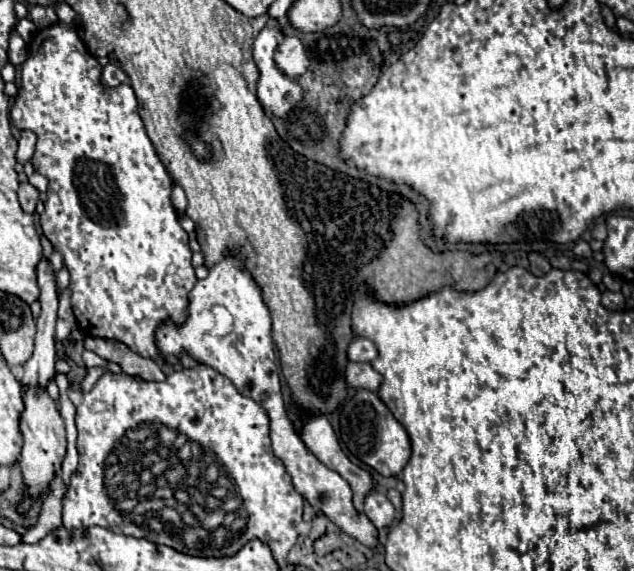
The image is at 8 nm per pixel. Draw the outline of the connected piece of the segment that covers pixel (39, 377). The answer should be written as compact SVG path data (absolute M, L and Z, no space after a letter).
M41 260L37 266L39 288L41 288L41 314L37 320L37 336L35 336L35 352L31 360L25 364L25 376L21 380L23 386L39 386L47 388L47 384L55 378L55 322L57 322L57 286L55 274L51 270L49 260Z

